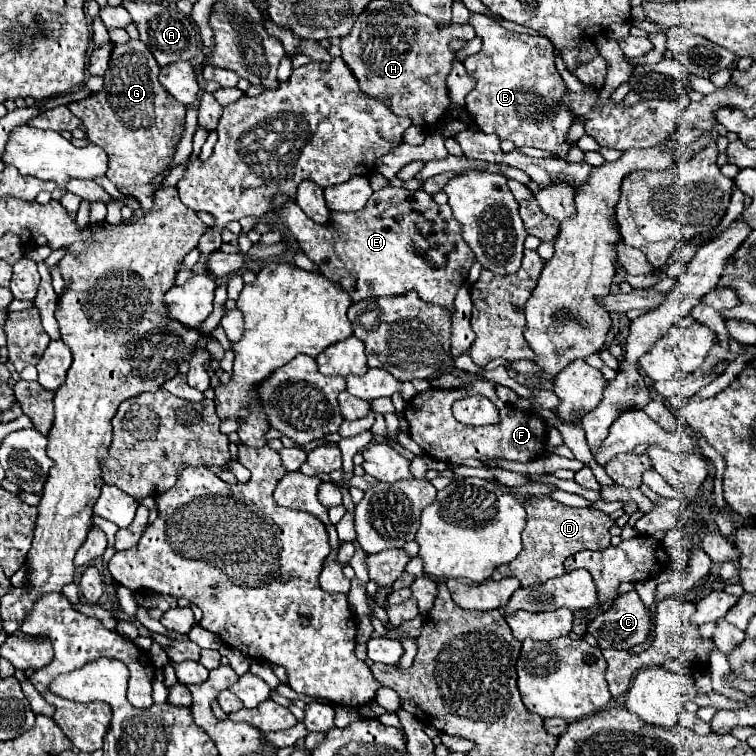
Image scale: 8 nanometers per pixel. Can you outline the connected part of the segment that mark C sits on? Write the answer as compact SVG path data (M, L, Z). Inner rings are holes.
M636 590L620 594L612 608L600 614L588 626L588 634L592 634L598 640L600 648L616 650L630 650L632 646L646 642L650 630L650 610L642 604Z

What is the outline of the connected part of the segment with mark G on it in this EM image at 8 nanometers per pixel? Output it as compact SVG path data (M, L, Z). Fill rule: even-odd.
M128 40L126 44L114 44L114 52L110 54L108 70L104 74L104 86L100 92L94 92L82 100L70 102L70 112L74 112L82 124L86 126L88 140L100 146L108 154L108 180L116 186L132 186L132 184L150 184L150 180L164 172L172 162L176 152L176 144L184 132L184 114L186 106L178 104L158 82L160 66L154 60L152 52L140 40Z

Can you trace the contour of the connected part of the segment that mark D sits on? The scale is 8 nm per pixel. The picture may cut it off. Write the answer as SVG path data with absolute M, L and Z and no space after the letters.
M548 496L530 498L524 504L524 508L526 508L526 528L522 532L524 548L518 554L518 558L496 568L492 574L492 580L514 576L520 580L522 586L542 584L550 578L564 574L564 560L570 554L576 554L582 550L602 550L610 546L608 530L614 524L614 520L596 508L570 508Z

